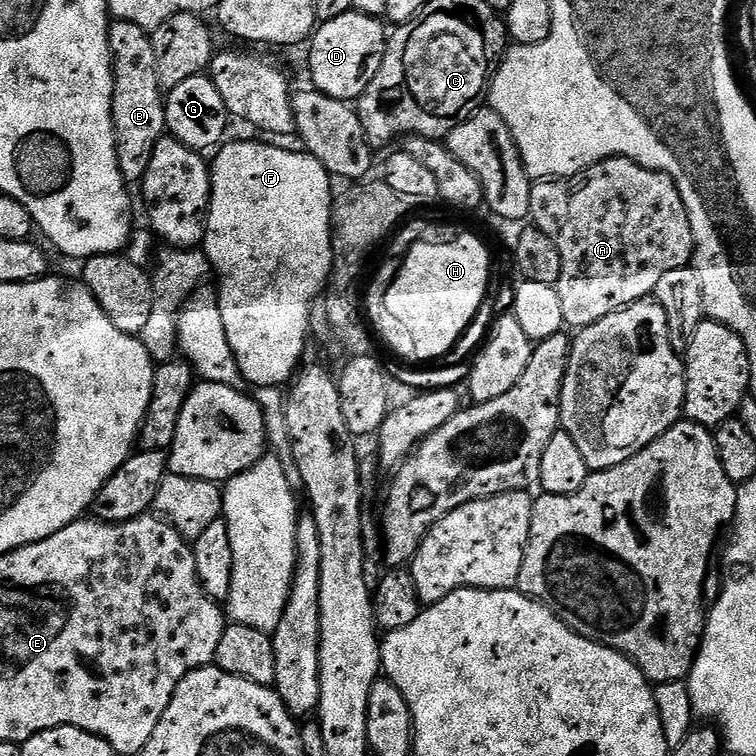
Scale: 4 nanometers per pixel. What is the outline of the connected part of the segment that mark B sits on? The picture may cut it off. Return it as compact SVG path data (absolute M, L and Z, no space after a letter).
M113 19L108 25L108 49L112 55L112 125L118 166L125 181L139 182L146 174L154 146L166 132L165 97L156 74L156 55L149 29L129 20Z

